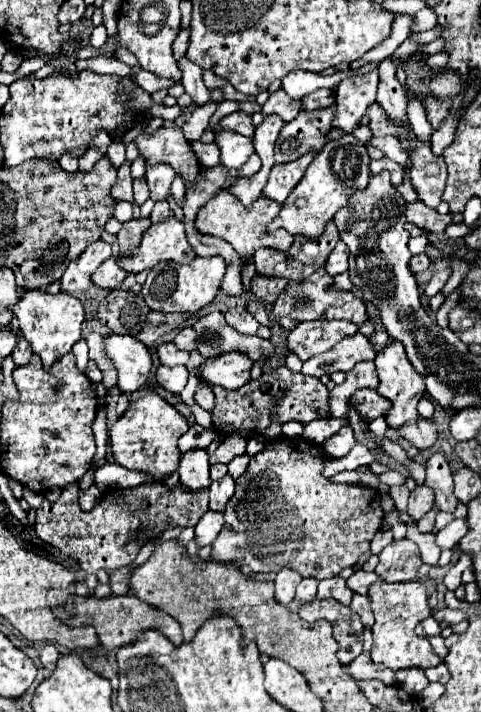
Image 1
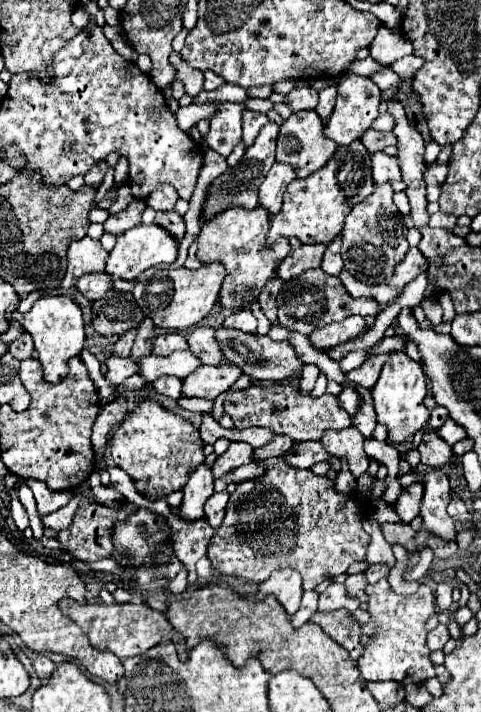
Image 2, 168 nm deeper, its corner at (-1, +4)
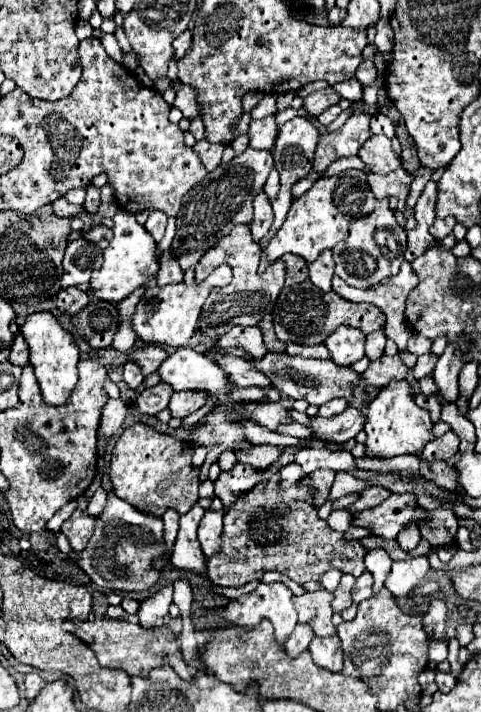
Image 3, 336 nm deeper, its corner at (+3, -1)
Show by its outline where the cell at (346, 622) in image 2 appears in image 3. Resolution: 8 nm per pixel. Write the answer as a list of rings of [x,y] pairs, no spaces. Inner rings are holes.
[[[313,637],[309,651],[315,665],[329,669],[333,673],[339,673],[343,669],[343,651],[339,649],[337,637],[325,637],[325,639]]]

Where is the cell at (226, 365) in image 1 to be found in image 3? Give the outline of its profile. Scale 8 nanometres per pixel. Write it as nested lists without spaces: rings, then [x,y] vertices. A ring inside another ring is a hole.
[[[173,393],[171,403],[169,403],[169,411],[171,411],[171,417],[183,419],[203,405],[205,405],[203,393]]]

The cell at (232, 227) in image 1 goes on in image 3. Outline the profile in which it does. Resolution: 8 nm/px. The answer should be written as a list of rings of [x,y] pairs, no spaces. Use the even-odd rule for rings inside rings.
[[[237,225],[227,237],[223,237],[213,249],[209,249],[203,255],[203,261],[199,261],[199,265],[195,267],[195,281],[203,281],[207,279],[207,275],[217,269],[219,265],[229,265],[233,269],[233,281],[227,287],[215,289],[213,291],[213,301],[205,303],[201,309],[201,317],[199,317],[199,331],[205,337],[211,337],[213,341],[219,339],[221,335],[225,335],[227,327],[233,325],[253,325],[257,327],[259,321],[273,311],[275,301],[285,285],[285,265],[281,261],[275,261],[273,265],[269,265],[269,269],[263,275],[257,275],[257,267],[259,267],[259,259],[261,259],[261,247],[259,243],[251,241],[251,231],[247,225]]]

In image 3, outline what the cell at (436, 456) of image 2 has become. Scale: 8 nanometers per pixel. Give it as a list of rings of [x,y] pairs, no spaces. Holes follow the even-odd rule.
[[[421,461],[421,475],[425,481],[433,483],[435,487],[443,491],[451,491],[451,493],[457,491],[459,473],[455,467],[449,467],[445,461],[433,461],[431,465]]]

